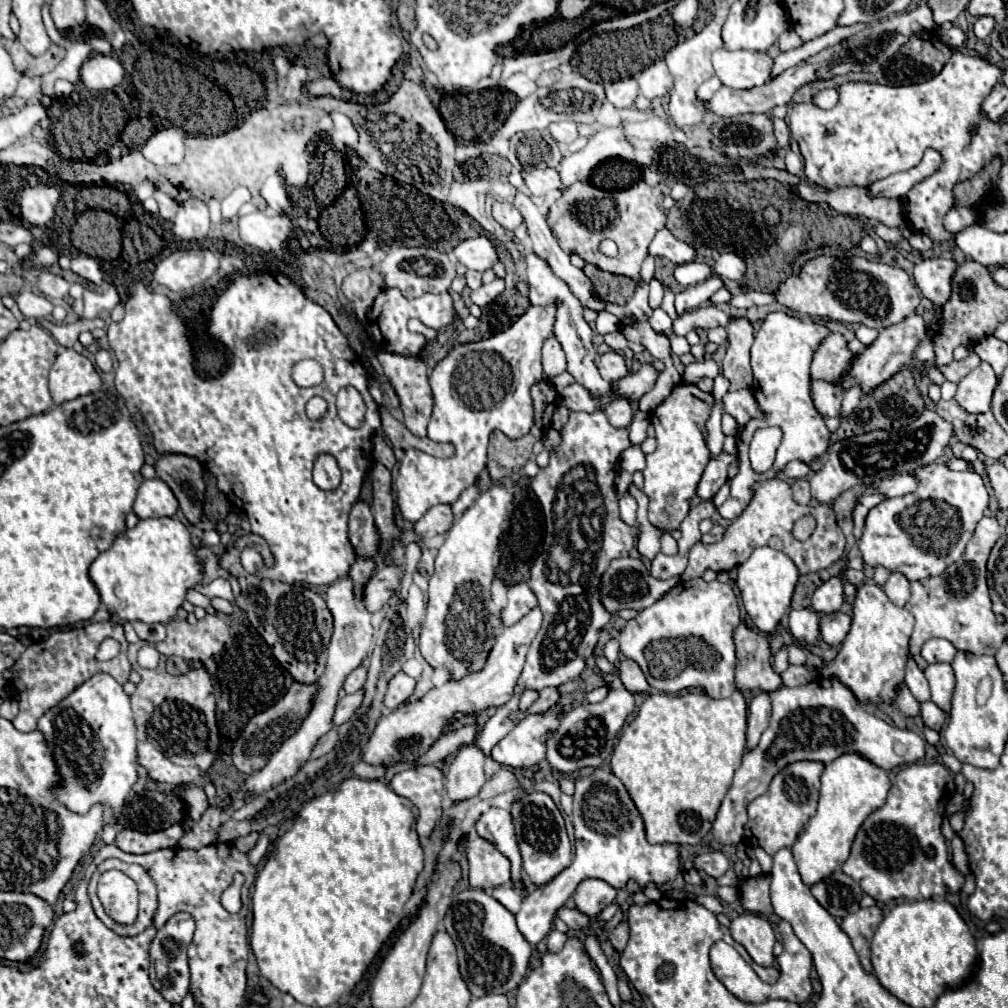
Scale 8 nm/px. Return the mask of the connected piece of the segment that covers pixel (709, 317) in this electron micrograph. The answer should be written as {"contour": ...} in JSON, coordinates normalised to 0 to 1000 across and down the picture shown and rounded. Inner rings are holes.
{"contour":[[[701,303],[701,305],[693,305],[693,307],[688,307],[688,309],[682,309],[678,313],[674,313],[670,318],[668,318],[668,332],[674,332],[674,334],[680,334],[684,328],[689,328],[689,326],[705,326],[705,324],[719,324],[723,318],[723,313],[717,311],[715,307],[711,307],[709,303]]]}

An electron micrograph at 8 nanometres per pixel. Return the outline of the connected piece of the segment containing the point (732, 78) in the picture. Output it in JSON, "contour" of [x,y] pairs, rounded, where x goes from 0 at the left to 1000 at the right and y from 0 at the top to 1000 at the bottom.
{"contour":[[[719,51],[707,53],[707,66],[717,84],[725,88],[745,88],[765,78],[767,59],[753,51]]]}

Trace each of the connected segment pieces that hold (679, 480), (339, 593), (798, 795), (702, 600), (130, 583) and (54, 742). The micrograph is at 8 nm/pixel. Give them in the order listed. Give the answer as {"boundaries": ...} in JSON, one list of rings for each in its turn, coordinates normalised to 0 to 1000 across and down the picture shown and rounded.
{"boundaries":[[[[674,380],[666,388],[666,392],[644,410],[652,430],[652,445],[646,451],[642,451],[642,463],[638,465],[638,487],[644,493],[644,517],[654,525],[674,525],[676,517],[684,509],[686,495],[691,489],[691,479],[705,453],[697,432],[699,420],[705,412],[705,404],[705,390],[697,390],[693,384],[684,380]]],[[[338,574],[338,576],[332,576],[330,580],[326,580],[326,584],[323,587],[323,598],[324,602],[328,604],[328,608],[330,608],[332,624],[330,624],[330,632],[328,632],[328,640],[326,640],[324,664],[314,674],[316,686],[311,688],[309,705],[307,705],[305,713],[301,715],[301,719],[297,721],[297,725],[291,731],[287,731],[277,741],[277,745],[273,745],[269,749],[267,757],[259,765],[255,765],[255,767],[245,771],[243,785],[247,785],[247,787],[257,789],[261,785],[267,785],[269,781],[289,773],[307,755],[307,749],[309,749],[315,733],[331,721],[329,716],[330,707],[335,695],[336,684],[340,682],[340,676],[342,676],[344,668],[348,668],[368,646],[368,634],[370,634],[368,608],[364,604],[352,600],[352,594],[348,592],[348,576],[346,574]]],[[[793,755],[787,759],[781,759],[775,767],[771,767],[755,791],[743,797],[741,807],[743,814],[739,818],[737,834],[741,838],[753,838],[757,840],[763,848],[769,848],[777,840],[785,840],[801,816],[803,811],[809,809],[811,803],[811,793],[813,793],[813,771],[816,767],[818,759],[816,757],[807,757],[807,755]]],[[[693,572],[689,574],[684,574],[684,576],[674,576],[660,592],[656,592],[654,596],[650,596],[646,602],[638,604],[630,614],[622,616],[622,620],[616,624],[616,630],[614,630],[614,638],[616,638],[616,648],[622,654],[630,656],[640,672],[642,672],[642,678],[654,686],[660,686],[660,688],[672,688],[672,686],[678,686],[678,684],[697,684],[699,689],[703,689],[705,693],[717,693],[717,691],[723,691],[727,686],[729,686],[729,640],[727,640],[727,624],[735,618],[735,612],[733,612],[733,598],[731,598],[731,592],[725,584],[725,580],[721,578],[713,578],[713,576],[697,576]]],[[[158,513],[140,515],[132,525],[118,531],[110,545],[90,559],[88,570],[108,608],[122,616],[140,614],[164,620],[176,610],[186,586],[197,580],[203,568],[193,551],[188,525],[172,513]]],[[[106,668],[92,670],[49,703],[39,713],[37,723],[45,729],[59,759],[63,777],[53,787],[64,801],[86,807],[94,797],[112,803],[122,799],[136,775],[136,733],[128,689],[120,678]]]]}

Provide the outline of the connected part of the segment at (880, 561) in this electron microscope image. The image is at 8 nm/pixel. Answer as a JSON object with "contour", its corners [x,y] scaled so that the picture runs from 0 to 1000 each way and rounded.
{"contour":[[[924,459],[910,465],[910,475],[912,483],[908,489],[878,495],[862,507],[858,527],[852,535],[852,545],[860,561],[874,561],[884,568],[896,568],[902,576],[928,572],[951,557],[981,501],[975,475],[967,467],[951,469],[936,459]]]}

